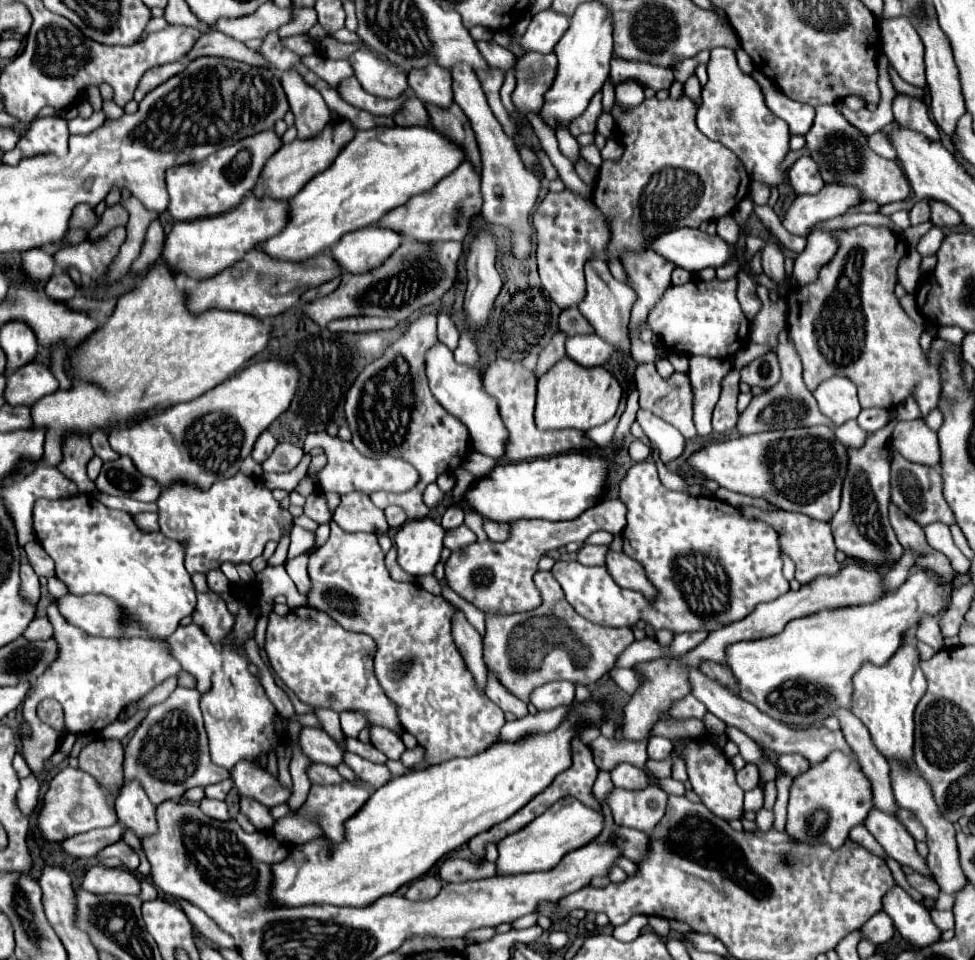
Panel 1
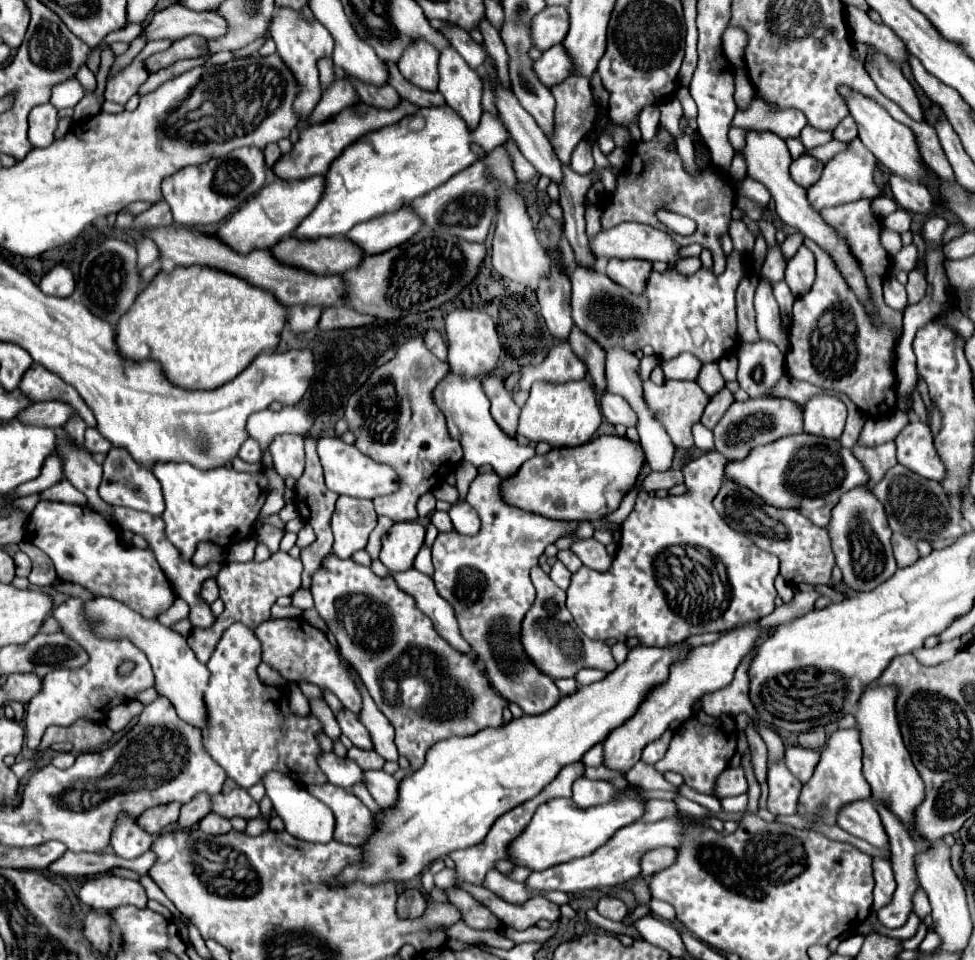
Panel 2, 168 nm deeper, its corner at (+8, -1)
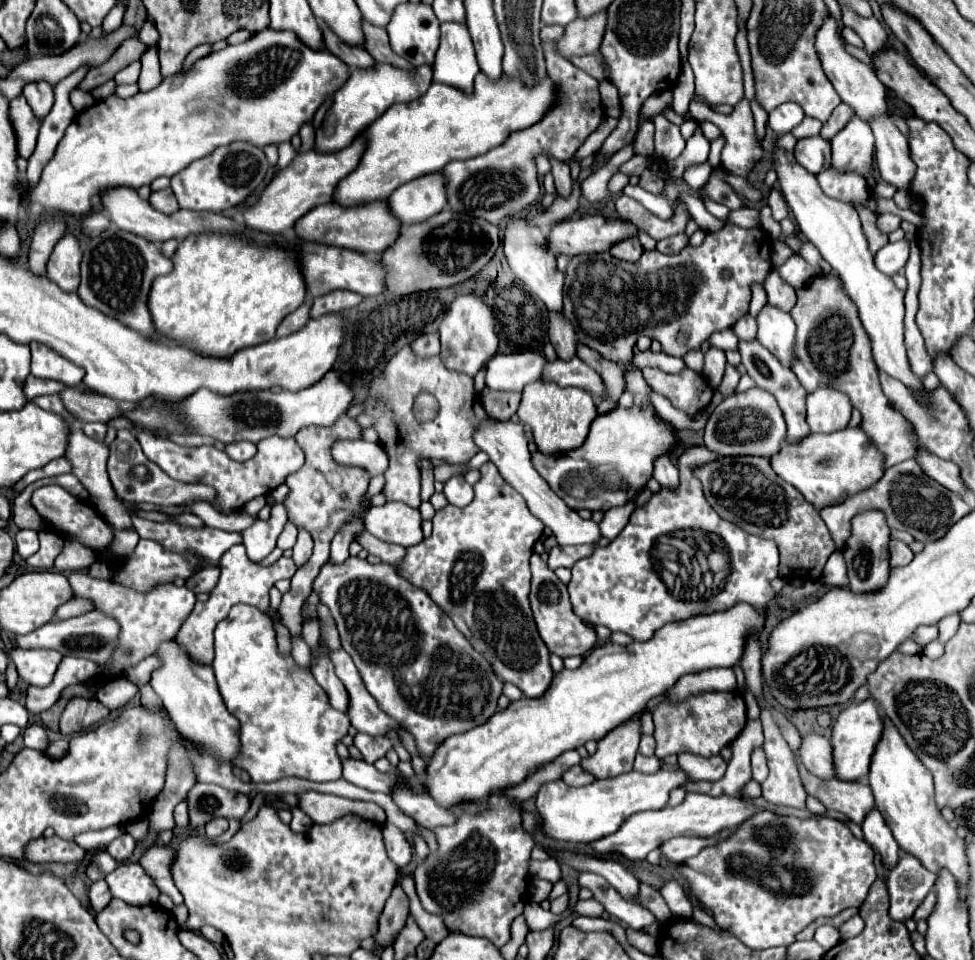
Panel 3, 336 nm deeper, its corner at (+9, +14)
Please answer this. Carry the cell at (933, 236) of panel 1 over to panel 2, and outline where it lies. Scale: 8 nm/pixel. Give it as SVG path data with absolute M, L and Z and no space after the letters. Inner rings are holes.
M909 244L909 246L903 246L899 254L893 256L893 264L901 270L913 270L915 264L917 264L917 258L919 258L919 250L915 244Z

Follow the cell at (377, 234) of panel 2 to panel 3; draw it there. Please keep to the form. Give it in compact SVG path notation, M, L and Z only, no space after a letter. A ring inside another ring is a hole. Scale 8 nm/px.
M432 173L428 177L408 181L408 185L400 185L400 189L388 197L388 205L390 211L406 225L430 219L446 207L444 173Z

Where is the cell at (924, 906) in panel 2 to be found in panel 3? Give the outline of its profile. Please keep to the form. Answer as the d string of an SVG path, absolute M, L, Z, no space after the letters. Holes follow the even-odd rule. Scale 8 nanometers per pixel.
M932 891L932 893L926 897L926 901L916 909L914 921L926 921L926 919L930 917L930 913L934 911L934 905L936 905L936 893Z

